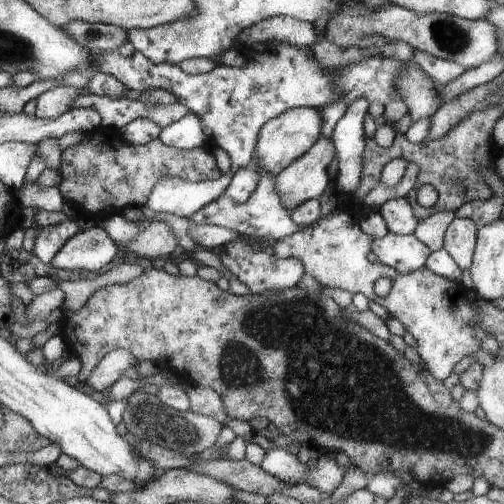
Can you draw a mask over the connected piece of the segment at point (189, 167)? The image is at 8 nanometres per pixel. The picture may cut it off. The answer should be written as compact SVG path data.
M102 126L87 135L84 141L77 142L61 152L58 190L64 202L70 205L73 216L88 219L96 225L109 215L119 213L126 205L143 206L151 195L154 183L163 175L192 183L213 180L221 176L209 146L178 150L163 145L157 137L143 146L132 146L120 138L117 129Z

